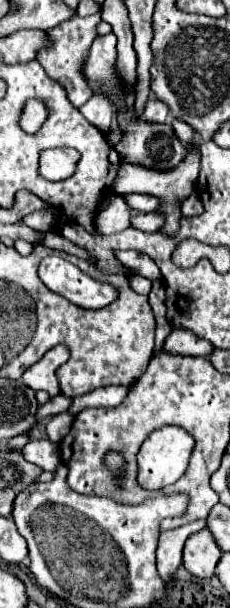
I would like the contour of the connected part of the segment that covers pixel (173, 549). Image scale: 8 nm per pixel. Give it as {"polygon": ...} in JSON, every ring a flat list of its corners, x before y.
{"polygon":[[197,519,193,523,187,523,177,529,169,529,169,531,161,533,159,547,157,547,157,571,163,581,175,579,175,573,181,567,179,559,181,559,187,537,201,529,205,529,205,519]]}

